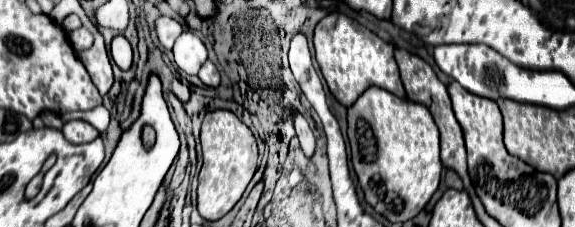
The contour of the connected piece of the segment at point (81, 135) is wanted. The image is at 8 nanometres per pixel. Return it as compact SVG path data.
M69 121L63 125L61 131L67 137L67 141L71 141L71 143L89 143L99 135L99 131L93 129L85 121Z

